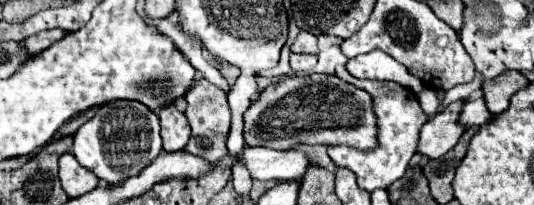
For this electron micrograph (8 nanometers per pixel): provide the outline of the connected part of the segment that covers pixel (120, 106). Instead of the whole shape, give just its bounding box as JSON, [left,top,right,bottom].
[73,100,161,184]

